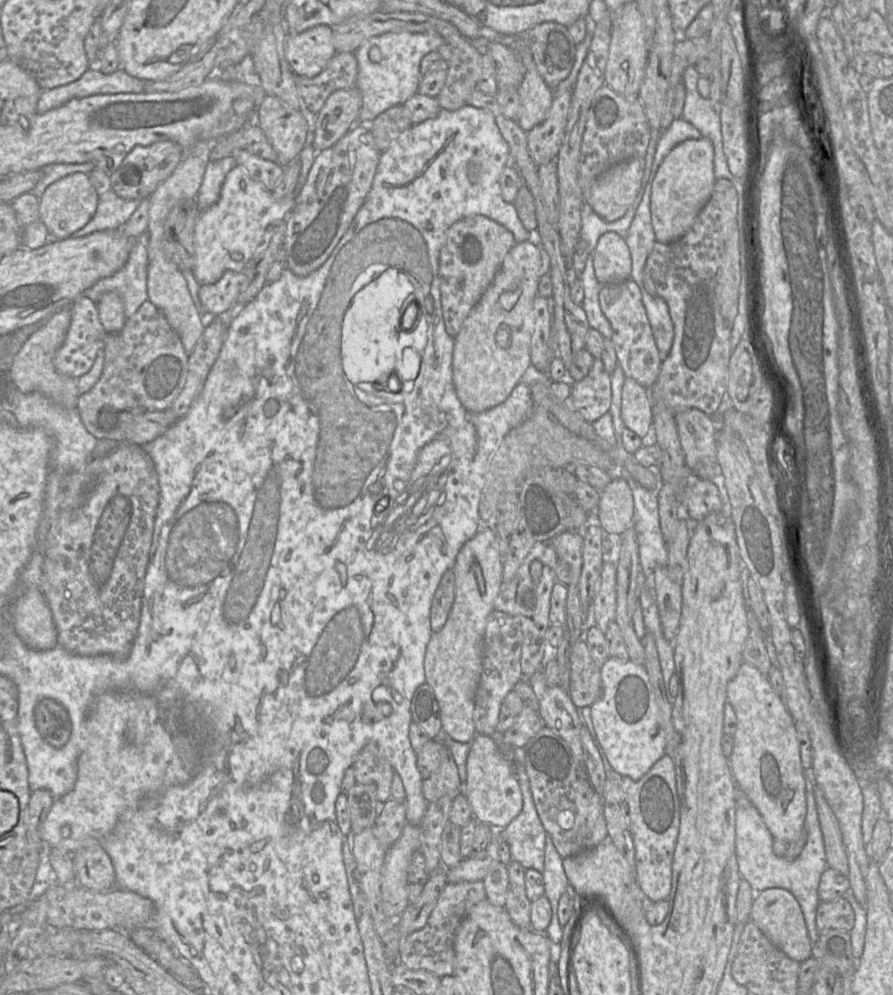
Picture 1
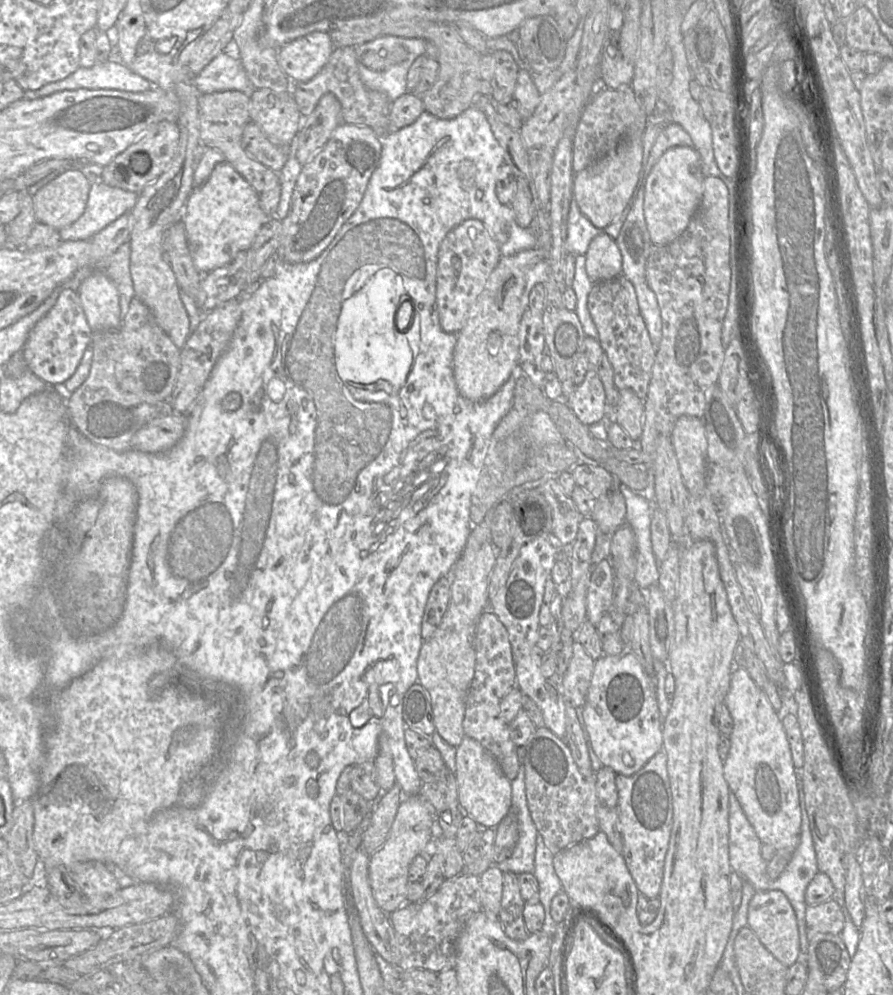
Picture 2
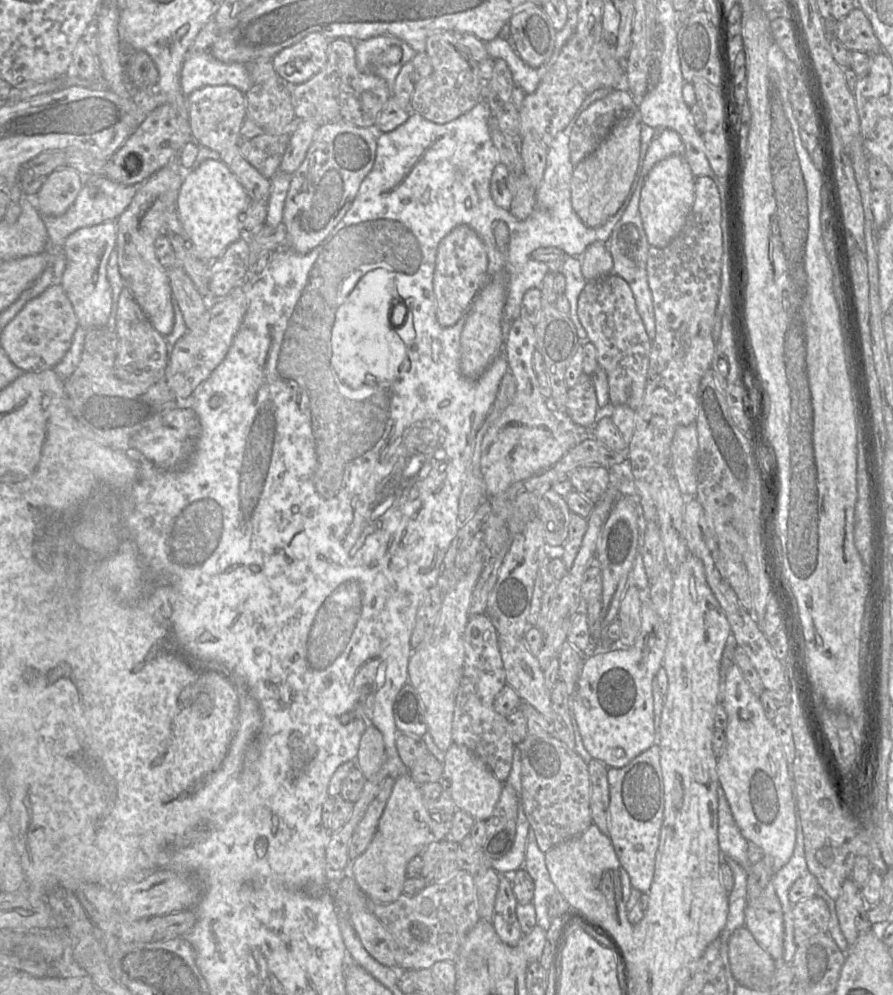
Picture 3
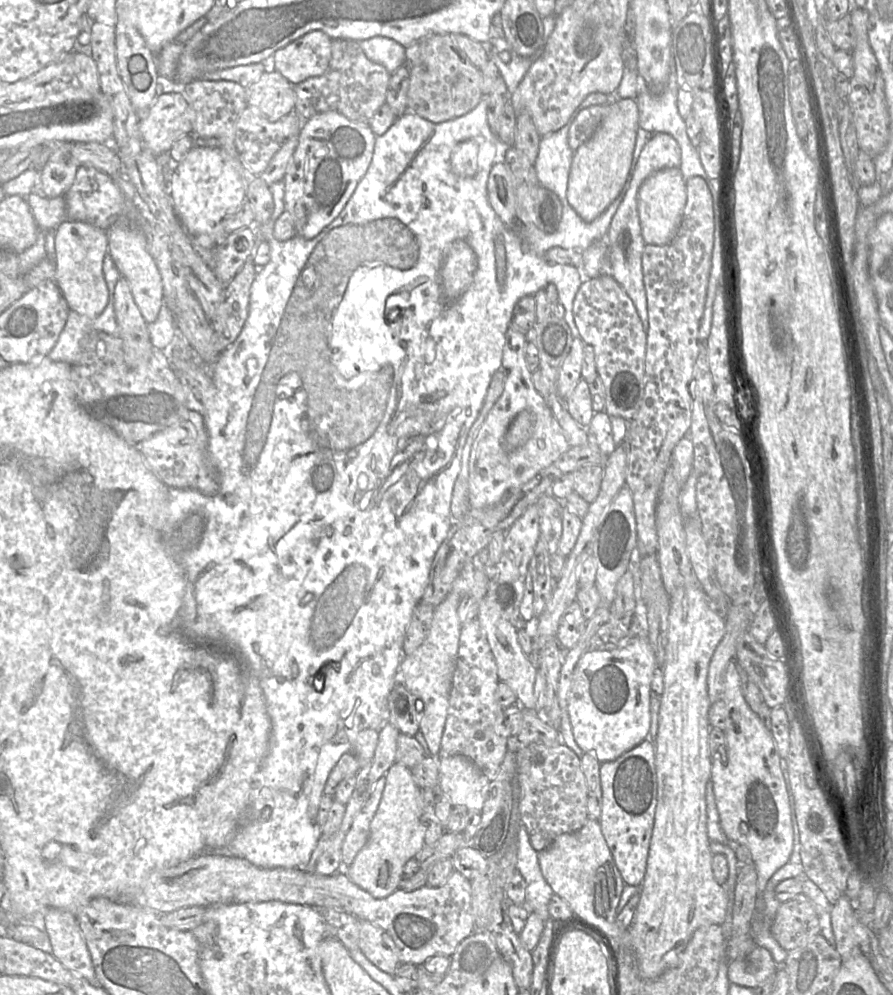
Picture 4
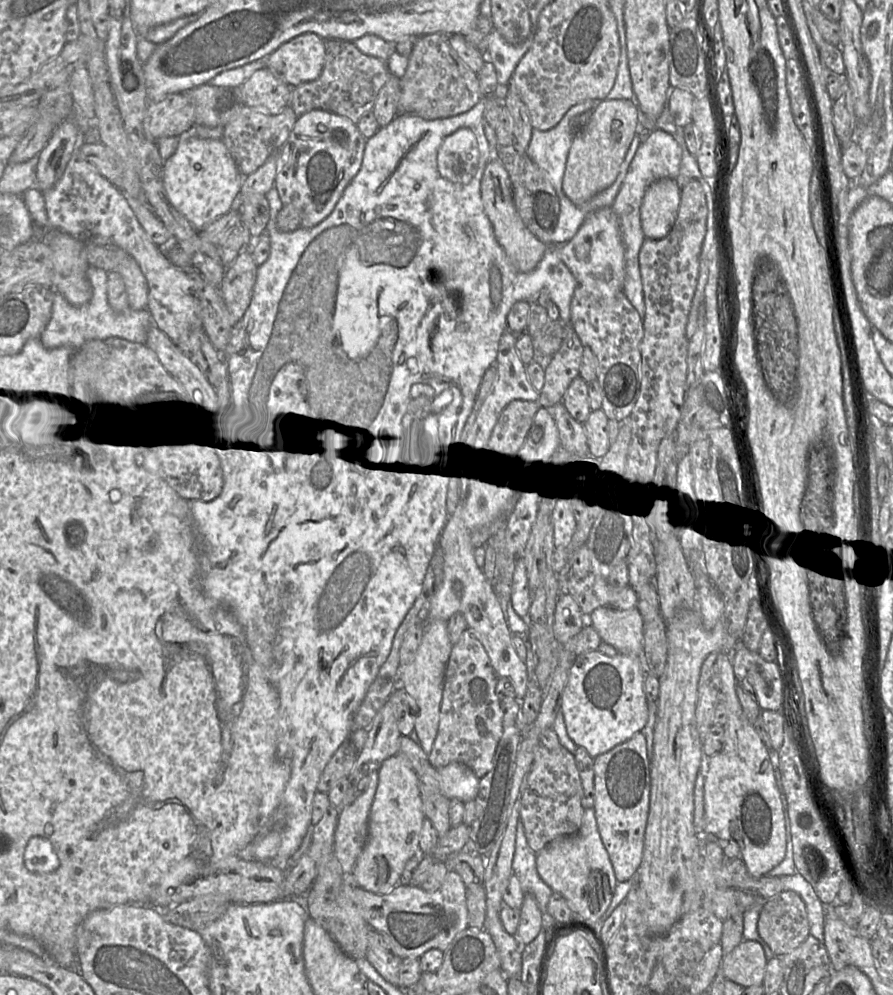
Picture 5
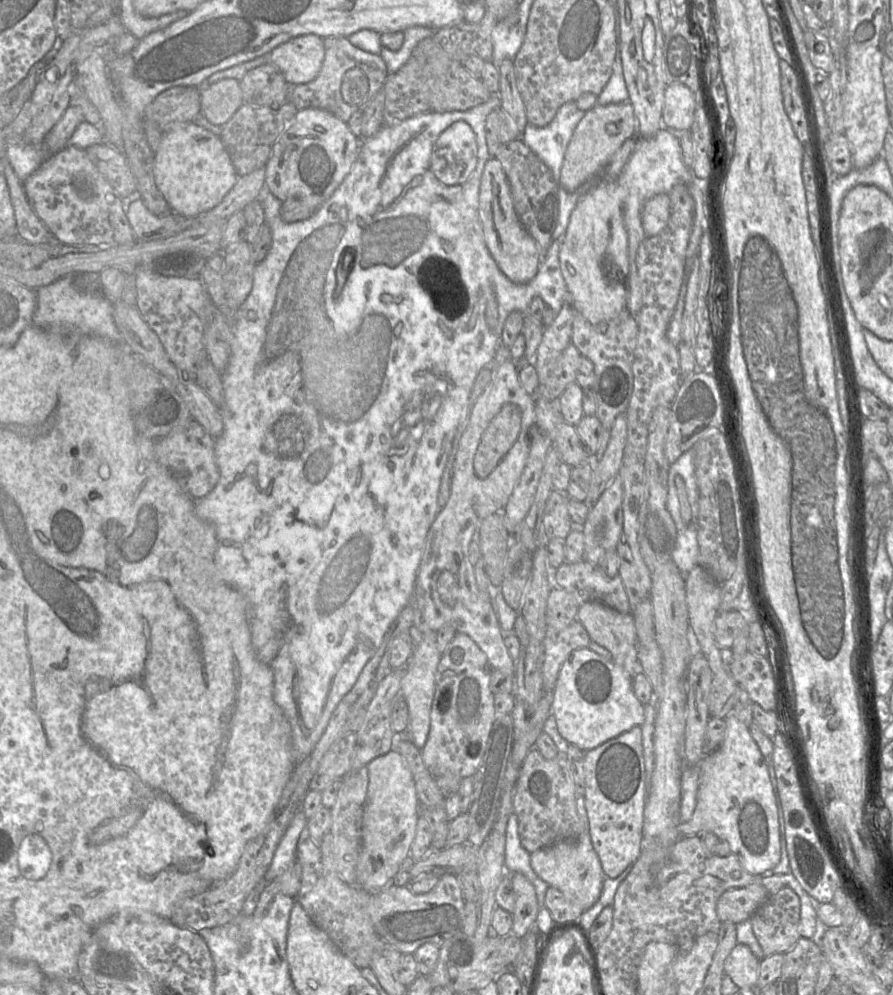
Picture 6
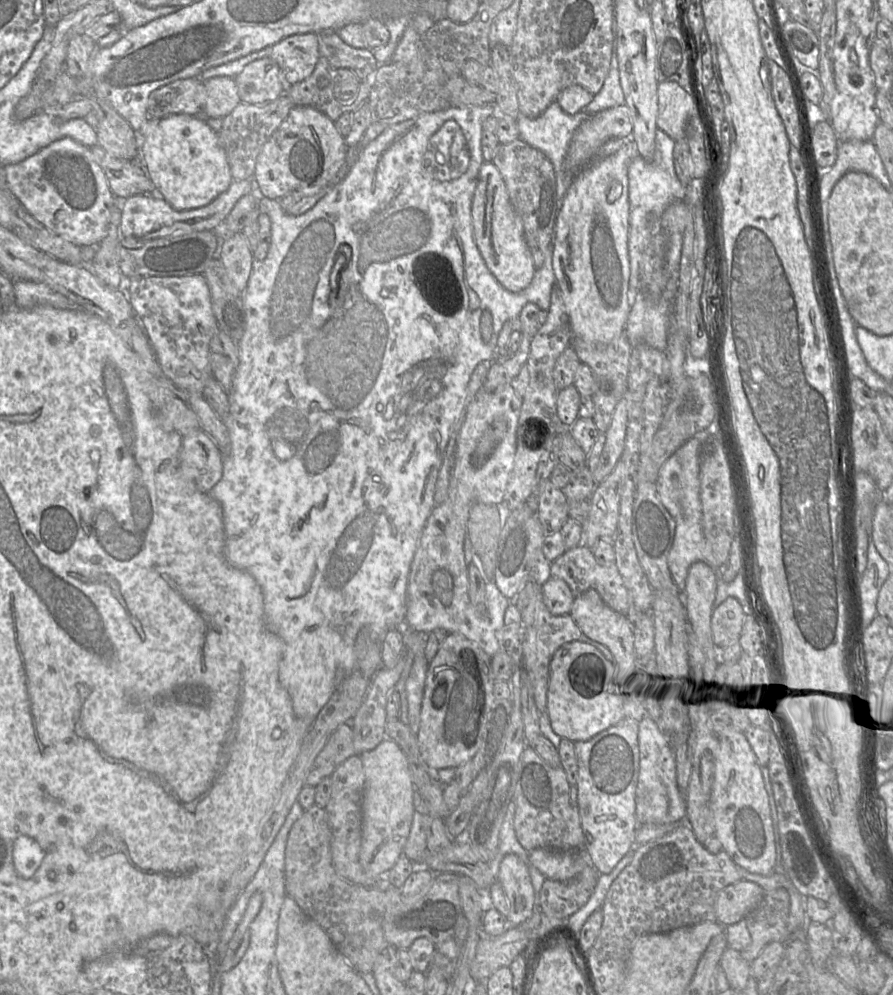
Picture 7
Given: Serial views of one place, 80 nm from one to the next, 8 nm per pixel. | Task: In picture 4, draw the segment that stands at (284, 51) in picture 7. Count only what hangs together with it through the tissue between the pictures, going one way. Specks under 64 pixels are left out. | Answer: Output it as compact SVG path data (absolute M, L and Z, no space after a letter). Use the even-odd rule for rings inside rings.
M311 31L277 50L269 66L295 86L327 70L331 42L332 39L324 32Z

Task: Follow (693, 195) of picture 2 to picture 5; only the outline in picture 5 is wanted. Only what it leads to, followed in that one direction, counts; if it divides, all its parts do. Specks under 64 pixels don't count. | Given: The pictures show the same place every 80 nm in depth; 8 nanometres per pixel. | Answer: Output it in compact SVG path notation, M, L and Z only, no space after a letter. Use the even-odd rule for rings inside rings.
M662 178L646 190L640 207L641 226L646 239L665 238L676 221L681 189L675 178Z

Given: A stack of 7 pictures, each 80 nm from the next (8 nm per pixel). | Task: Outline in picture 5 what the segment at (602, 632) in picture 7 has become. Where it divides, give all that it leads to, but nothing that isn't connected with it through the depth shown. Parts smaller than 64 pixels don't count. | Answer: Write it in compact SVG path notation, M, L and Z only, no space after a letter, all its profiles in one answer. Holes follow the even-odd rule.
M599 607L586 620L598 632L602 642L615 647L618 653L642 656L644 623L636 608Z

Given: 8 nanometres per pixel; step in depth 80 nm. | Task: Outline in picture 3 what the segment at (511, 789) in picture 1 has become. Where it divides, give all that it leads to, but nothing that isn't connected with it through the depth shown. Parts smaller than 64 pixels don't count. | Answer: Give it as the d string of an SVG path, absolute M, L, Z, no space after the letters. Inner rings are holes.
M454 743L445 752L443 780L448 785L457 809L468 813L474 820L489 819L503 788L503 782L497 780L479 757L467 747Z

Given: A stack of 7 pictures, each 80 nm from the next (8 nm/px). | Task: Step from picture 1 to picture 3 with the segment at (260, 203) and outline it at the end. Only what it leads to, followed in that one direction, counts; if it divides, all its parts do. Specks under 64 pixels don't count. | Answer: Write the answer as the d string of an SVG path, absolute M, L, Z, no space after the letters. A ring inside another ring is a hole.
M207 159L187 170L177 197L176 211L196 255L211 263L242 235L240 219L250 198L232 171L220 159Z

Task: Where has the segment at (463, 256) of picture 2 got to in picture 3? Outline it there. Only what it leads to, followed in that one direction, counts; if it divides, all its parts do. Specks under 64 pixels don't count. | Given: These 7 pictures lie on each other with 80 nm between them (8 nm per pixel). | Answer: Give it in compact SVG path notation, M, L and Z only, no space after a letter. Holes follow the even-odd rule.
M461 224L442 239L438 246L433 289L436 299L436 317L443 327L455 325L466 316L475 298L489 280L486 248L470 226Z

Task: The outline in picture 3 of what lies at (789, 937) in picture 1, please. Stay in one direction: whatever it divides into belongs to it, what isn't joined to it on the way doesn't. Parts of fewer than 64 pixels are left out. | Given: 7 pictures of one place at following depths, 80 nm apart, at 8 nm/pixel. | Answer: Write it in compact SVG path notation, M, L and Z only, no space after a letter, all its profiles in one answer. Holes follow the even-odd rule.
M771 881L755 900L747 900L744 927L774 960L784 954L784 914Z

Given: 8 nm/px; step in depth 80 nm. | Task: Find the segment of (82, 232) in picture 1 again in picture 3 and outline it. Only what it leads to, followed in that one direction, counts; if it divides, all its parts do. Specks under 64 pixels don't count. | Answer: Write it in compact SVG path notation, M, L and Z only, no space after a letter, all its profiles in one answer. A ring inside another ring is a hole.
M105 175L84 177L87 178L76 201L64 214L59 216L42 215L50 244L53 246L62 247L65 239L80 228L116 220L131 204L138 188L135 185L118 183Z

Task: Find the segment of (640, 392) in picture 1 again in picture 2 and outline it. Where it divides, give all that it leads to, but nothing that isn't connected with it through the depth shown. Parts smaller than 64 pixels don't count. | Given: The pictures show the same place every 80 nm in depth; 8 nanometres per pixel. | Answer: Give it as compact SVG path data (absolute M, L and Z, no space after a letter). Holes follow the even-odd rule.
M631 389L620 390L614 418L632 440L638 441L643 429L644 400Z

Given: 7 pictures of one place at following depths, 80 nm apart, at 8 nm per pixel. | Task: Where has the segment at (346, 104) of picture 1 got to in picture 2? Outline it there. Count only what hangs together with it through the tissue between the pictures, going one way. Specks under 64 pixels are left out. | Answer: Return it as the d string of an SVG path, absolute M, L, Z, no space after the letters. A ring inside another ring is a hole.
M327 93L321 97L313 113L302 121L302 127L290 144L289 156L295 154L301 165L308 163L314 154L321 149L331 137L332 132L342 124L341 104L332 93Z

